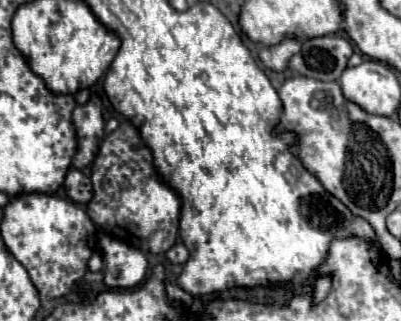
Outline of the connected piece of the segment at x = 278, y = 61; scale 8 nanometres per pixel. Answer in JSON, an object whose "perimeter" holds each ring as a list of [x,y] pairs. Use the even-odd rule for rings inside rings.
{"perimeter":[[[283,39],[277,45],[271,47],[261,47],[259,49],[259,59],[267,69],[273,71],[283,71],[291,59],[291,55],[299,53],[301,43],[297,39]]]}

